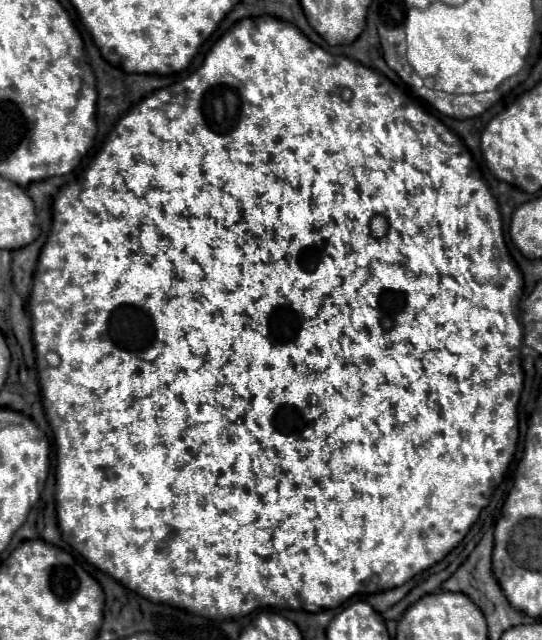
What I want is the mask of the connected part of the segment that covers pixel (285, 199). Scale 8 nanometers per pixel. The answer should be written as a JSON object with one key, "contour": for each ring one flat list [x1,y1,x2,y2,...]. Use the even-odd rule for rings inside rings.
{"contour":[[247,17,247,19,241,19,241,21,237,21,237,23,235,23,235,25,233,25,233,27,231,27,231,29,229,29,229,31,227,31,227,32,226,32,226,33,225,33,225,34,224,34,224,35,223,35,223,36,222,36,222,37,221,37,221,38,220,38,220,39,219,39,219,40,218,40,218,41,217,41,217,42,216,42,216,44,215,44,215,47,213,47,213,49,211,49,211,51,209,51,209,55,207,55,207,57,205,57,205,61,203,61,203,65,201,65,201,69,197,69,197,70,196,70,196,71,195,71,195,73,191,73,191,74,190,74,190,75,189,75,189,77,185,77,185,79,183,79,183,81,177,81,177,83,173,83,173,85,169,85,169,87,165,87,165,89,159,89,159,91,155,91,155,93,151,93,151,95,149,95,149,97,145,97,145,99,143,99,143,101,141,101,141,103,137,103,137,105,135,105,135,107,133,107,133,109,131,109,131,110,129,110,129,111,128,111,128,112,127,112,127,115,123,115,123,116,122,116,122,117,120,117,120,118,119,118,119,121,117,121,117,125,115,125,115,129,113,129,113,131,111,131,111,133,109,133,109,137,107,137,107,143,105,143,105,145,103,145,103,149,101,149,101,151,98,151,98,152,97,152,97,154,96,154,96,155,95,155,95,156,94,156,94,158,93,158,93,161,92,161,92,162,91,162,91,163,90,163,90,165,89,165,89,166,88,166,88,168,87,168,87,169,86,169,86,171,85,171,85,175,84,175,84,181,83,181,83,183,81,183,81,185,77,185,77,183,75,183,75,185,70,185,70,184,67,184,67,187,63,187,63,189,61,189,61,191,59,191,59,193,57,193,57,197,55,197,55,203,53,203,53,227,51,227,51,235,49,235,49,239,47,239,47,243,45,243,45,245,43,245,43,249,41,249,41,255,39,255,39,263,37,263,37,271,35,271,35,277,33,277,33,289,31,289,31,299,29,299,29,315,31,315,31,325,33,325,33,343,35,343,35,355,36,355,36,364,37,364,37,372,38,372,38,381,39,381,39,385,41,385,41,393,43,393,43,407,45,407,45,415,47,415,47,421,49,421,49,425,51,425,51,429,53,429,53,433,55,433,55,439,57,439,57,445,59,445,59,455,57,455,57,485,55,485,55,497,57,497,57,519,59,519,59,529,61,529,61,535,63,535,63,539,65,539,65,541,67,541,67,543,69,543,69,545,71,545,71,547,73,547,73,549,75,549,75,551,77,551,77,553,81,553,81,555,83,555,83,557,85,557,85,559,87,559,87,561,89,561,89,563,91,563,91,565,95,565,95,567,97,567,97,569,99,569,99,571,103,571,103,573,107,573,107,575,111,575,111,577,113,577,113,579,115,579,115,581,119,581,119,583,123,583,123,585,125,585,125,587,127,587,127,589,131,589,131,591,135,591,135,593,139,593,139,595,141,595,141,597,147,597,147,599,149,599,149,601,153,601,153,603,167,603,167,605,171,605,171,607,181,607,181,609,187,609,187,611,191,611,191,613,197,613,197,615,203,615,203,617,211,617,211,619,235,619,235,617,245,617,245,615,249,615,249,613,253,613,253,611,255,611,255,609,261,609,261,607,281,607,281,609,303,609,303,611,309,611,309,613,317,613,317,611,323,611,323,609,335,609,335,607,341,607,341,605,343,605,343,603,345,603,345,601,349,601,349,599,351,599,351,597,355,597,355,595,373,595,373,593,381,593,381,591,387,591,387,589,393,589,393,587,399,587,399,585,403,585,403,583,407,583,407,581,409,581,409,579,413,579,413,577,415,577,415,575,419,575,419,573,421,573,421,571,425,571,425,569,429,569,429,567,433,567,433,565,435,565,435,563,439,563,439,561,441,561,441,559,443,559,443,557,445,557,445,555,447,555,447,553,449,553,449,551,453,551,453,549,455,549,455,547,457,547,457,545,459,545,459,541,461,541,461,539,463,539,463,537,465,537,465,535,467,535,467,533,469,533,469,529,471,529,471,527,473,527,473,523,475,523,475,521,477,521,477,517,479,517,479,513,481,513,481,511,483,511,483,509,485,509,485,507,487,507,487,505,489,505,489,501,491,501,491,495,493,495,493,491,495,491,495,489,497,489,497,487,499,487,499,483,501,483,501,481,503,481,503,475,505,475,505,471,507,471,507,467,509,467,509,465,510,465,510,463,511,463,511,461,512,461,512,460,513,460,513,459,514,459,514,455,515,455,515,452,516,452,516,447,517,447,517,437,519,437,519,429,517,429,517,407,518,407,518,404,519,404,519,400,520,400,520,395,521,395,521,391,522,391,522,389,523,389,523,382,524,382,524,373,523,373,523,368,522,368,522,363,523,363,523,360,524,360,524,359,525,359,525,358,526,358,526,357,522,357,522,358,521,358,521,357,519,357,519,347,521,347,521,343,523,343,523,329,521,329,521,323,519,323,519,319,517,319,517,305,519,305,519,299,520,299,520,297,521,297,521,289,523,289,523,277,521,277,521,271,519,271,519,267,517,267,517,265,515,265,515,261,513,261,513,259,511,259,511,255,509,255,509,251,507,251,507,245,506,245,506,243,505,243,505,239,504,239,504,233,503,233,503,229,502,229,502,220,501,220,501,215,499,215,499,207,497,207,497,201,495,201,495,199,493,199,493,195,492,195,492,194,491,194,491,191,490,191,490,190,489,190,489,187,488,187,488,185,487,185,487,183,486,183,486,182,485,182,485,180,484,180,484,179,483,179,483,178,482,178,482,176,481,176,481,173,480,173,480,170,479,170,479,169,477,169,477,168,476,168,476,167,475,167,475,163,473,163,473,157,471,157,471,153,469,153,469,149,467,149,467,147,465,147,465,143,463,143,463,141,461,141,461,139,459,139,459,137,457,137,457,135,455,135,455,133,453,133,453,131,451,131,451,129,447,129,447,127,445,127,445,125,443,125,443,123,441,123,441,121,439,121,439,119,437,119,437,117,435,117,435,115,431,115,431,113,427,113,427,111,425,111,425,109,423,109,423,107,421,107,421,105,419,105,419,101,415,101,415,99,413,99,413,97,409,97,409,95,405,95,405,91,403,91,403,89,399,89,399,87,397,87,397,86,395,86,395,85,394,85,394,84,393,84,393,83,392,83,392,82,391,82,391,81,389,81,389,79,387,79,387,77,385,77,385,75,383,75,383,73,379,73,379,71,375,71,375,69,371,69,371,67,365,67,365,65,361,65,361,63,357,63,357,61,353,61,353,59,349,59,349,57,343,57,343,55,331,55,331,53,329,53,329,51,325,51,325,49,321,49,321,47,319,47,319,45,315,45,315,43,311,43,311,41,309,41,309,39,307,39,307,37,305,37,305,35,303,35,303,33,301,33,301,31,299,31,299,29,297,29,297,27,295,27,295,25,291,25,291,23,287,23,287,21,283,21,283,19,277,19,277,17],[345,87,349,87,349,89,351,89,351,91,353,91,353,99,351,99,351,101,349,101,349,103,347,103,347,101,343,101,343,99,341,99,341,95,339,95,339,93,341,93,341,89,345,89],[375,217,381,217,381,219,383,219,383,221,385,221,385,233,383,233,383,235,375,235,375,231,373,231,373,227,371,227,371,223,373,223,373,221,375,221],[49,351,55,351,55,353,57,353,57,355,59,355,59,357,61,357,61,363,59,363,59,365,57,365,57,367,51,367,51,365,47,365,47,363,45,363,45,355,47,355,47,353,49,353],[321,419,323,419,323,433,321,433,321,431,319,431,319,429,317,429,317,427,319,427,319,423,321,423]]}

